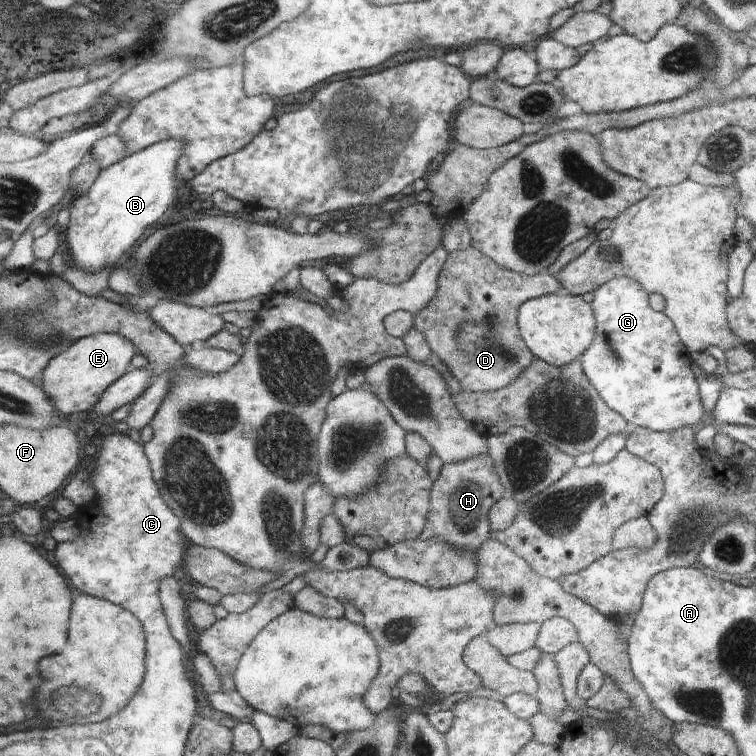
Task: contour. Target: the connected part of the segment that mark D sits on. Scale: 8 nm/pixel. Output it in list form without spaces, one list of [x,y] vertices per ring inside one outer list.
[[[470,245],[464,251],[449,252],[437,280],[437,291],[433,299],[420,313],[414,315],[414,324],[427,340],[431,352],[448,365],[446,372],[452,371],[464,391],[470,393],[497,391],[513,382],[526,372],[532,364],[532,350],[525,343],[517,325],[520,308],[530,299],[541,295],[563,293],[562,284],[548,272],[524,276],[502,267],[485,253]]]

